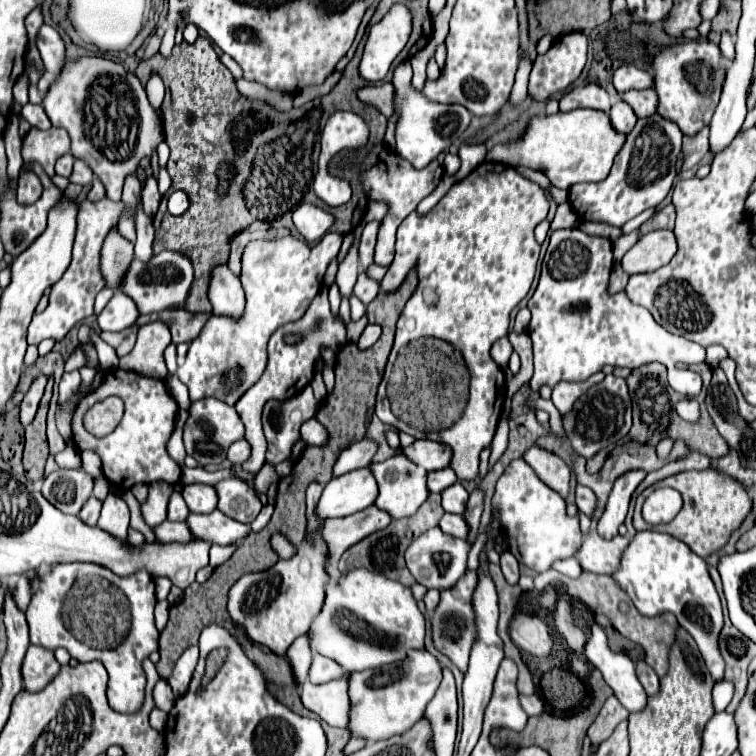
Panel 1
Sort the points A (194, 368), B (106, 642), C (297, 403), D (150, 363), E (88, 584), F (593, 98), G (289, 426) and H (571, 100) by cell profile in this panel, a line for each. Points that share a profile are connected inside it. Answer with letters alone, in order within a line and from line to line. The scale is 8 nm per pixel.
A
B E
C G
D
F H

